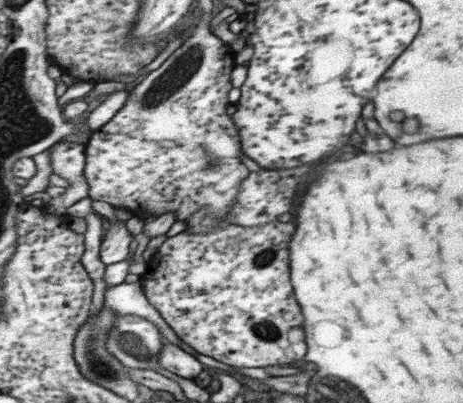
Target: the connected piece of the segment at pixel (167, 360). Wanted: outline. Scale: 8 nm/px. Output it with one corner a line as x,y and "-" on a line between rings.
164,343
162,352
158,353
158,361
162,368
186,379
194,379
204,371
204,363
200,363
194,355
172,343

